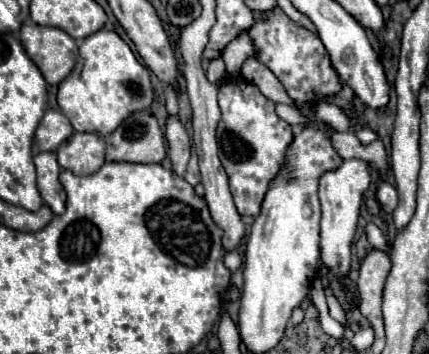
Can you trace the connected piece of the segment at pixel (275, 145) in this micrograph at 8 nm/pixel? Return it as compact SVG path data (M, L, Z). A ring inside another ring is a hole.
M223 81L219 87L221 121L217 127L219 157L229 175L235 207L241 215L257 217L275 175L285 167L285 155L293 143L293 129L275 115L275 103L263 97L253 83Z

